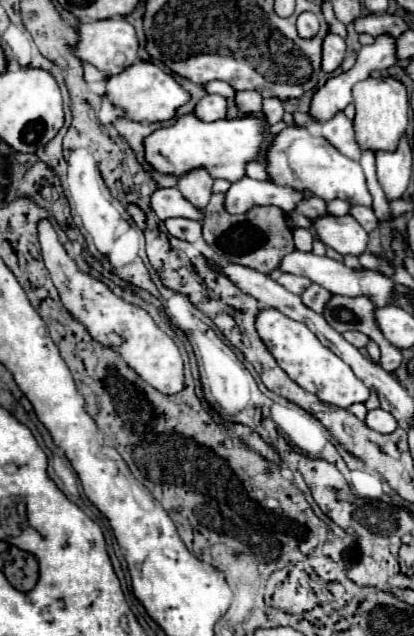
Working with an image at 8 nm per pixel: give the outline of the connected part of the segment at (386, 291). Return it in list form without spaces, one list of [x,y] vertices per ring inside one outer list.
[[[291,252],[283,258],[281,262],[281,272],[289,272],[289,274],[299,274],[299,276],[307,276],[311,282],[327,288],[333,294],[341,294],[341,296],[351,296],[351,298],[359,298],[359,296],[367,296],[377,308],[383,308],[387,304],[393,304],[393,298],[397,294],[397,286],[395,282],[375,270],[367,270],[367,268],[347,268],[343,262],[331,260],[327,256],[315,256],[313,252]]]

